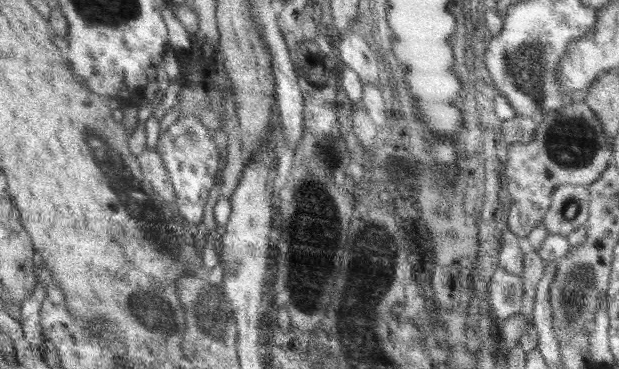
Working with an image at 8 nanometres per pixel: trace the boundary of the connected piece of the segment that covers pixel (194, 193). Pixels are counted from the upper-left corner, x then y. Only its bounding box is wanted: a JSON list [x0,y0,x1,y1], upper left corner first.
[156,116,221,227]

